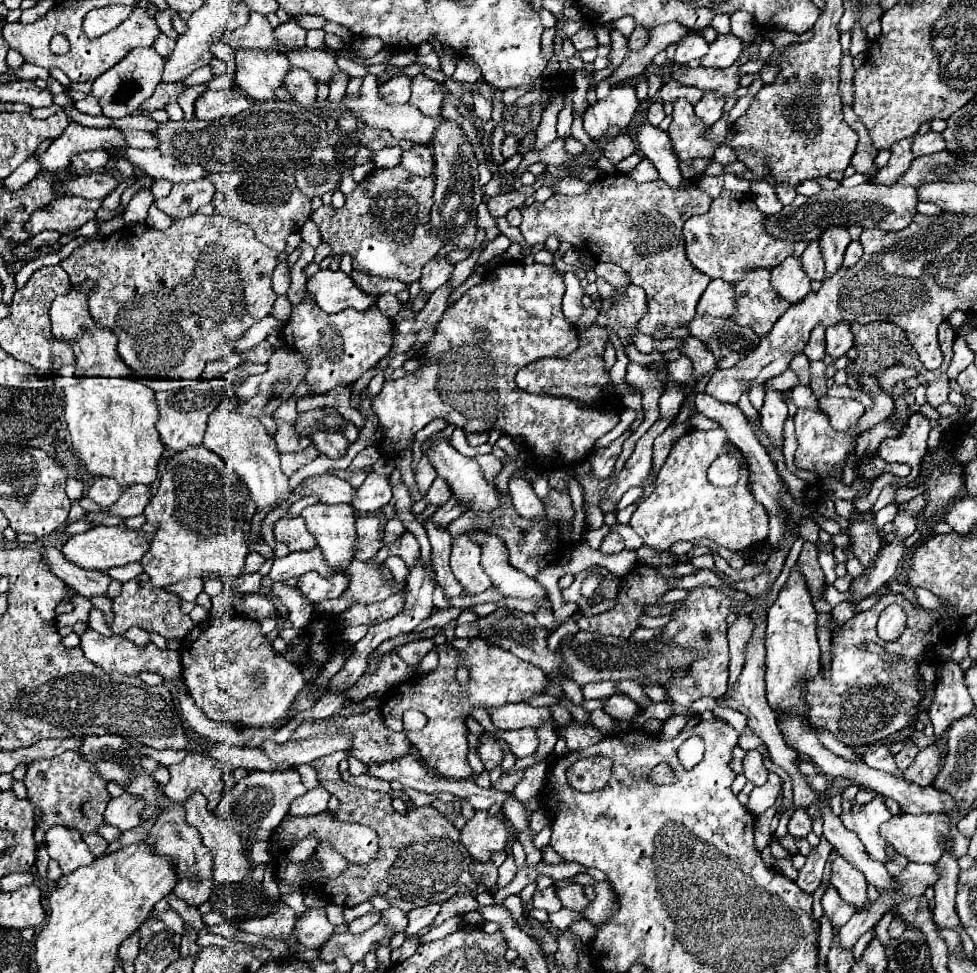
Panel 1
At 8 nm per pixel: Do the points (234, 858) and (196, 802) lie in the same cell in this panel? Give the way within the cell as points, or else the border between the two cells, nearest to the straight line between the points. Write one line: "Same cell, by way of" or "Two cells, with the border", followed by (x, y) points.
Same cell, by way of (232, 854)

